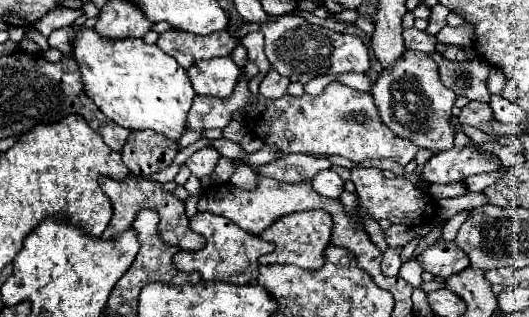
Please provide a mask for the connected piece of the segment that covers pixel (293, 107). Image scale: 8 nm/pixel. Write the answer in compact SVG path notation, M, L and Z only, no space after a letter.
M240 78L234 92L224 100L214 100L212 96L196 96L190 108L188 128L223 129L232 120L234 110L246 110L248 126L256 132L256 136L262 138L262 142L266 144L276 144L284 154L292 152L314 156L338 154L354 162L388 158L398 162L400 166L406 166L418 152L414 144L394 136L394 132L390 132L390 128L382 124L378 110L372 102L372 96L368 92L348 88L340 82L330 82L324 94L318 98L312 98L308 94L292 98L286 94L280 100L270 102L262 96L252 100L248 92L248 82Z

